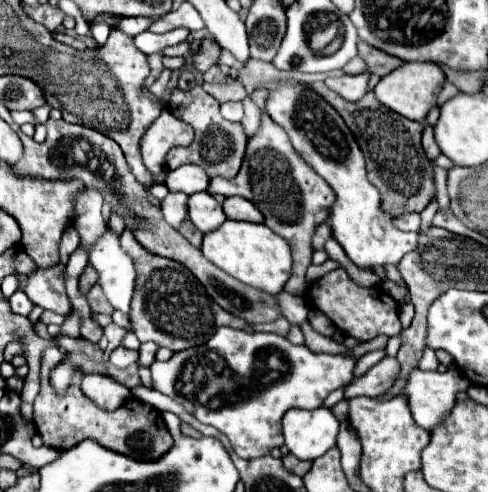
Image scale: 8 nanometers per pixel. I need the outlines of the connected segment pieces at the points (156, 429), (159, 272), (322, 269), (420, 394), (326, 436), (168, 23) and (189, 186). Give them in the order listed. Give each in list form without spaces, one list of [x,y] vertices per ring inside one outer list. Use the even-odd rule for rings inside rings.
[[[49,347],[41,361],[41,393],[35,399],[33,423],[47,447],[65,451],[81,443],[83,439],[95,439],[105,449],[111,449],[121,455],[129,455],[131,459],[137,459],[137,461],[157,461],[173,447],[173,439],[157,409],[141,403],[139,399],[129,399],[117,411],[105,413],[81,393],[81,387],[79,387],[81,373],[79,371],[75,371],[75,379],[71,381],[65,395],[57,395],[57,391],[49,383],[49,373],[64,359],[65,353],[61,353],[59,347]]]
[[[129,227],[121,233],[121,245],[133,257],[137,269],[137,295],[131,301],[129,317],[133,323],[133,331],[137,333],[137,339],[141,343],[153,341],[159,347],[167,347],[173,353],[179,353],[191,347],[205,345],[223,325],[249,333],[253,331],[247,321],[227,313],[215,301],[211,301],[203,285],[187,267],[143,249],[143,245],[135,239]]]
[[[325,261],[323,265],[311,265],[309,269],[307,269],[307,281],[309,283],[313,283],[313,281],[317,281],[319,277],[323,277],[325,273],[329,273],[329,271],[333,271],[333,269],[339,269],[341,265],[337,263],[337,261]]]
[[[415,367],[409,377],[405,387],[401,389],[401,395],[407,399],[409,411],[413,415],[413,421],[423,427],[423,429],[431,429],[437,425],[437,421],[441,421],[441,417],[445,417],[451,411],[451,405],[455,405],[455,395],[459,389],[467,389],[469,381],[467,377],[463,377],[463,373],[459,369],[447,369],[445,373],[439,371],[423,371],[419,367]]]
[[[291,409],[283,417],[283,435],[287,449],[303,461],[315,461],[337,445],[339,421],[325,409]]]
[[[183,1],[181,7],[177,11],[171,11],[159,19],[155,19],[149,27],[151,33],[167,33],[171,29],[177,29],[177,27],[189,27],[191,31],[195,29],[203,29],[203,19],[199,17],[197,9],[189,3],[189,1]]]
[[[181,165],[175,171],[167,173],[167,189],[169,191],[183,191],[187,195],[193,195],[197,191],[207,191],[209,187],[209,177],[199,165]]]

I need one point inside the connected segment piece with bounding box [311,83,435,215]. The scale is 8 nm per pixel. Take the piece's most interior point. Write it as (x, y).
(396, 165)

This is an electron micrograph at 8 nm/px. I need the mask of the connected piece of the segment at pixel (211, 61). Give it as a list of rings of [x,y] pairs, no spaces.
[[[205,39],[203,45],[199,45],[199,49],[193,55],[193,67],[197,71],[207,71],[211,65],[215,65],[219,59],[219,45],[215,45],[213,41]]]

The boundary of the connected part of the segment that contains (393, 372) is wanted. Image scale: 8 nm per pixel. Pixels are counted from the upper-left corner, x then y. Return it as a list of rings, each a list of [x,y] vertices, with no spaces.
[[[385,357],[381,359],[377,365],[373,365],[365,375],[361,375],[359,379],[353,379],[353,383],[343,391],[345,399],[353,399],[353,397],[377,397],[381,393],[385,393],[395,379],[399,377],[399,363],[395,357]]]

